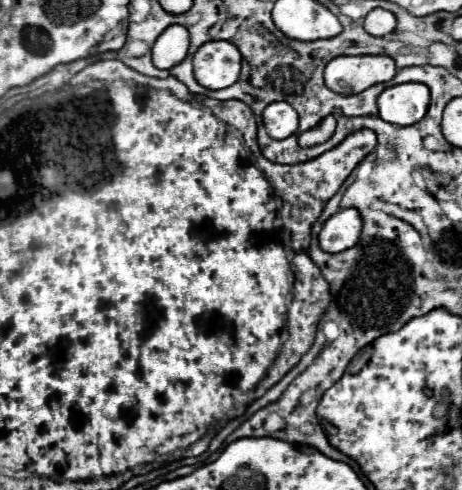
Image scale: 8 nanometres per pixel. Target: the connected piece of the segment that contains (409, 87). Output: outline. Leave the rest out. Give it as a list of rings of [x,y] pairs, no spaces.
[[[401,83],[387,87],[379,99],[379,117],[393,125],[413,125],[423,119],[429,107],[429,89],[423,83]]]

